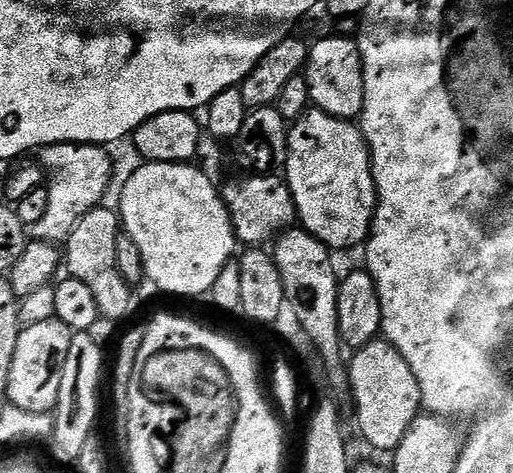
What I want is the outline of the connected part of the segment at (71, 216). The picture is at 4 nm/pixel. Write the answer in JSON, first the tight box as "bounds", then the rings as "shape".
{"bounds":[31,142,113,243],"shape":[[[59,142],[40,151],[39,162],[48,175],[49,195],[43,220],[31,228],[32,237],[36,241],[64,243],[75,224],[79,224],[87,212],[98,209],[104,203],[101,201],[109,190],[109,173],[113,170],[113,162],[107,151],[105,146],[79,146],[76,142]]]}

